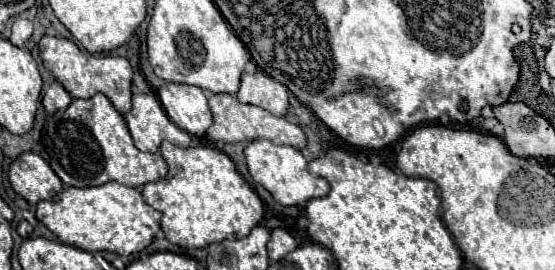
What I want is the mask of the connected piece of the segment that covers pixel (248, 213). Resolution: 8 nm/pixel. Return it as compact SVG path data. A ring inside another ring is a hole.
M163 142L161 154L169 166L169 174L159 182L145 184L143 200L163 214L161 228L169 242L183 248L205 248L213 242L243 238L261 222L261 198L241 178L225 152L209 146L179 148Z

